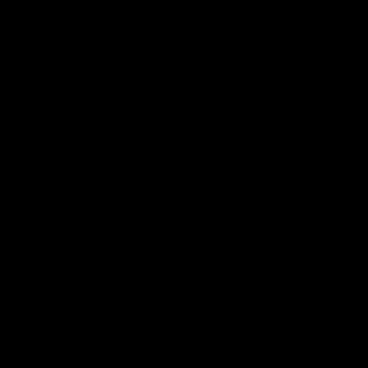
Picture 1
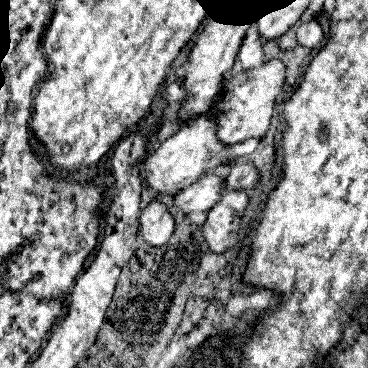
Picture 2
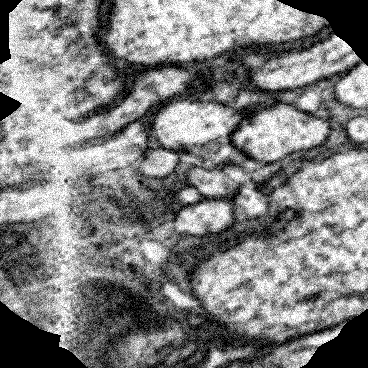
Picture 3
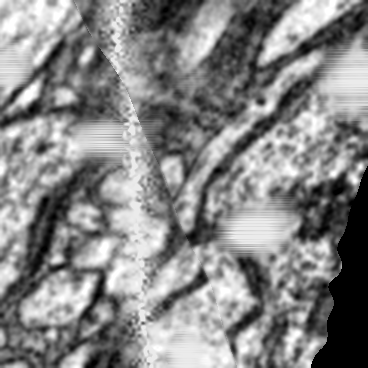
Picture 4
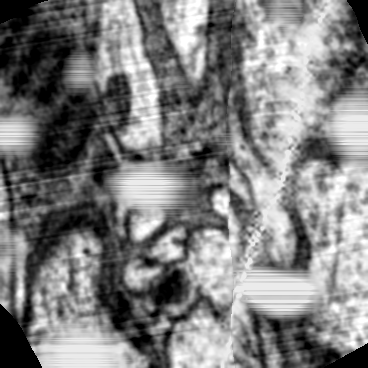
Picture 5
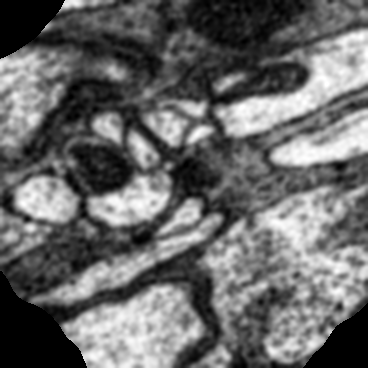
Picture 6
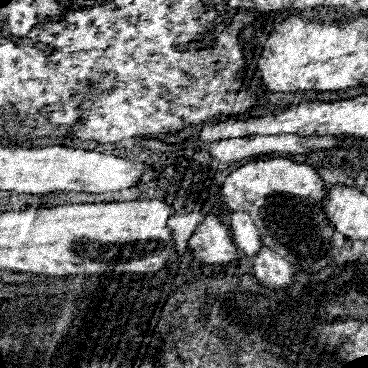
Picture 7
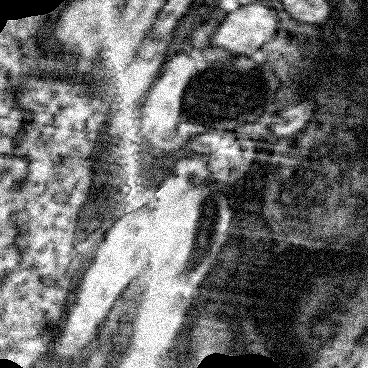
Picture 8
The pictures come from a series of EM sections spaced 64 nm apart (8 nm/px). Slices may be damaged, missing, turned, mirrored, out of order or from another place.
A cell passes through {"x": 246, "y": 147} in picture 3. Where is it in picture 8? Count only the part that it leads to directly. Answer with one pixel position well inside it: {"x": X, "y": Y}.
{"x": 246, "y": 31}

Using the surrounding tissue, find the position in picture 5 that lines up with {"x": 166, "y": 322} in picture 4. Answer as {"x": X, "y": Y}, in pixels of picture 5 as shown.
{"x": 308, "y": 227}

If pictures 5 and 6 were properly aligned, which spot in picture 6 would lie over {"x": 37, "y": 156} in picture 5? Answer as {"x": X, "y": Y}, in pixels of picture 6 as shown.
{"x": 211, "y": 10}

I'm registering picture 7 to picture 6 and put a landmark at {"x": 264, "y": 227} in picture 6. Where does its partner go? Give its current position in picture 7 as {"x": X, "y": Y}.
{"x": 152, "y": 111}

